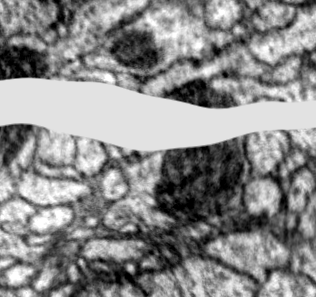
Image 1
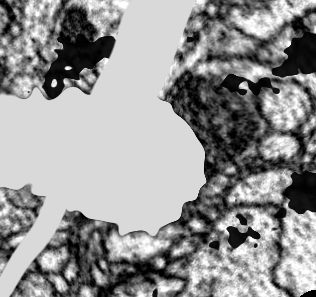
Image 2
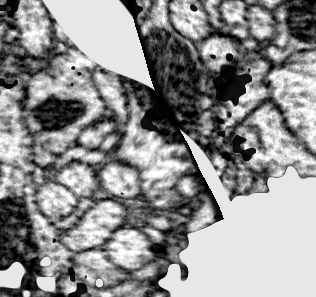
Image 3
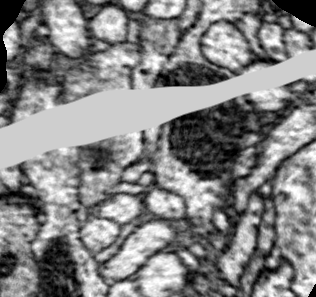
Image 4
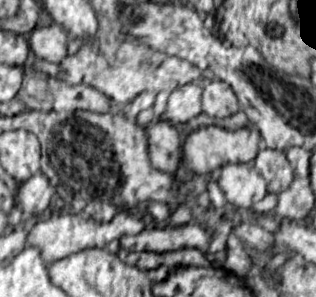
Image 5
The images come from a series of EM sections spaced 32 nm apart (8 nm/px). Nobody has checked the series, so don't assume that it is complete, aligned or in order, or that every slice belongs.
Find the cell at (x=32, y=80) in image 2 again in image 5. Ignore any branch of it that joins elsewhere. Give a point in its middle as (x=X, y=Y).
(x=219, y=100)

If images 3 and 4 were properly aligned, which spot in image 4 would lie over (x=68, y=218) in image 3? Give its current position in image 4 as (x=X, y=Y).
(x=108, y=249)

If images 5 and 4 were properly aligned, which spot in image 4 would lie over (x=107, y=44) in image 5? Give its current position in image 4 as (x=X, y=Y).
(x=83, y=71)

